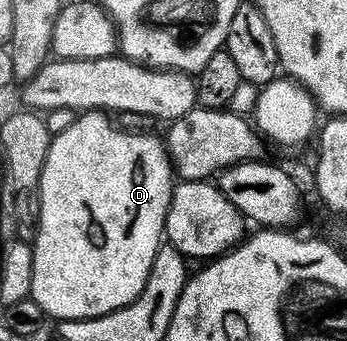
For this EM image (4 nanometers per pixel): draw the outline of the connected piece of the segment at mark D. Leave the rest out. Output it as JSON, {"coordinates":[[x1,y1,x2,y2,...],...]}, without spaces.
{"coordinates":[[87,110,79,113,74,123,65,123,62,130,50,139,48,156,44,160,42,179,38,185,38,199,40,212,38,213,38,232,36,235,36,260,32,264,32,288,30,297,44,308,44,312,51,319,65,320,68,318,95,318,104,316,116,308,124,308,144,288,148,276,152,272,152,260,156,260,158,247,163,245,166,229,166,213,170,197,176,185,176,175,170,158,166,154,166,144,161,137,154,134,137,134,134,130,121,130,110,123,111,115,100,110]]}

